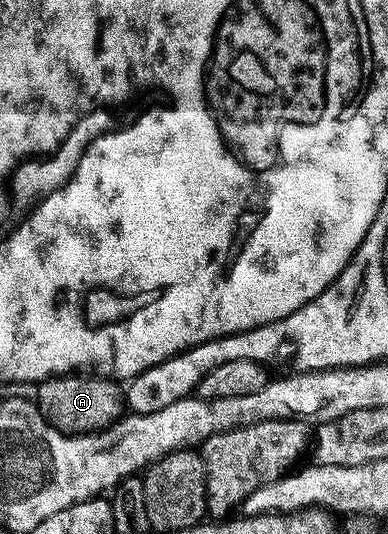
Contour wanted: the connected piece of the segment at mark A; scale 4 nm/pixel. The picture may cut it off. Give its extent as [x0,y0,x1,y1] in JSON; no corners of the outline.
[34,375,126,435]

